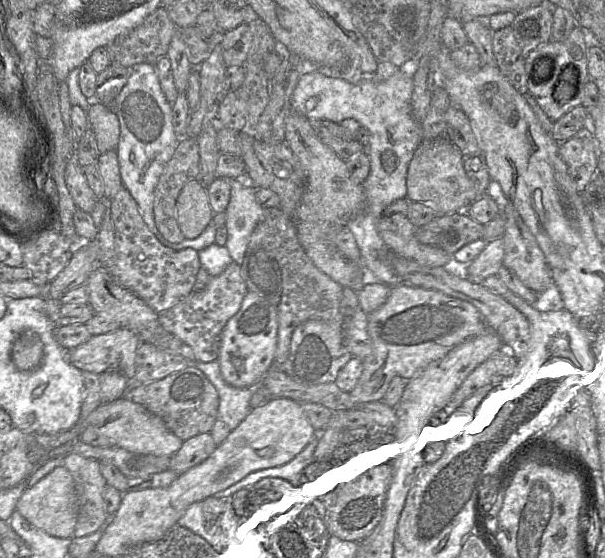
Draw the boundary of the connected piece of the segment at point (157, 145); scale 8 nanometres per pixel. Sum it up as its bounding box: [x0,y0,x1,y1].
[107,63,217,251]

